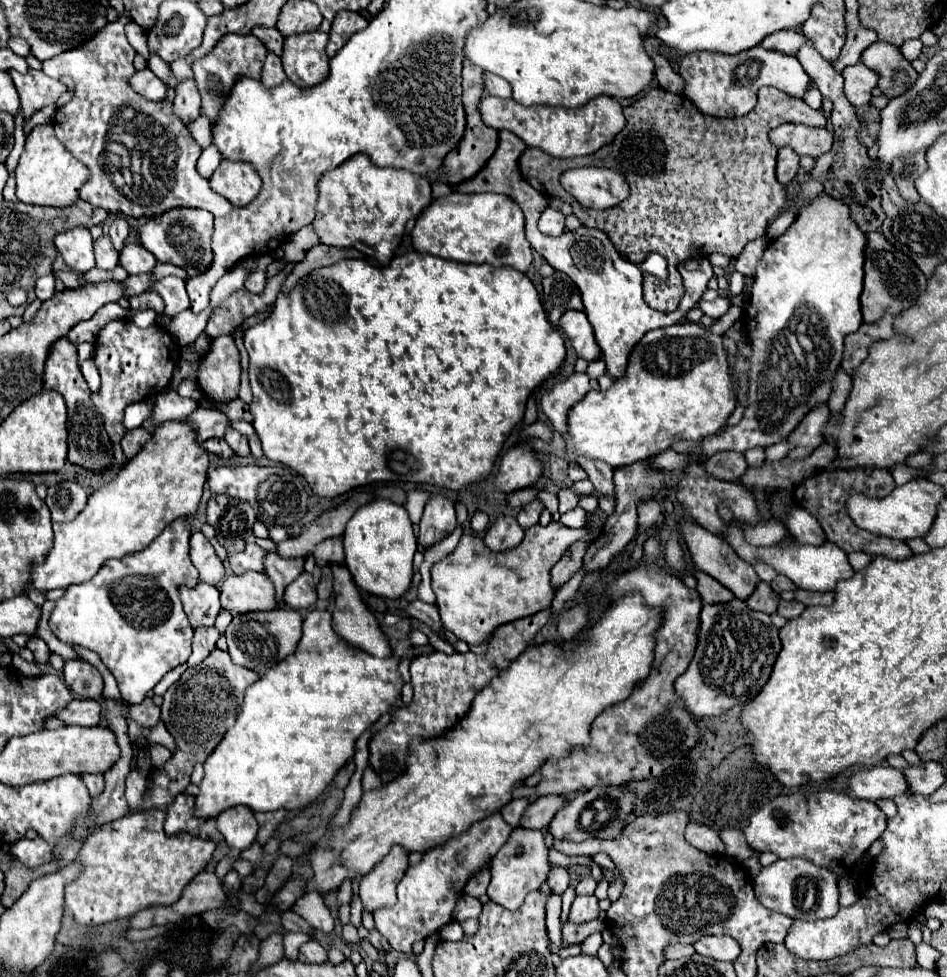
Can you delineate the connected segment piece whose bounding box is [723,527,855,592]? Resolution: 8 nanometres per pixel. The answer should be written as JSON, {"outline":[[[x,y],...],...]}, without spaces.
{"outline":[[[730,527],[725,534],[725,540],[729,542],[729,546],[735,550],[735,554],[739,558],[743,558],[745,562],[753,562],[753,560],[763,560],[767,564],[773,564],[775,570],[783,576],[787,576],[797,588],[801,590],[811,590],[811,592],[831,592],[835,590],[837,582],[839,580],[849,580],[855,570],[851,568],[849,560],[847,560],[847,554],[831,544],[831,542],[825,542],[823,546],[807,546],[807,544],[795,544],[795,546],[787,546],[783,548],[781,544],[779,546],[773,546],[773,548],[757,548],[757,546],[751,546],[743,540],[743,530],[738,527]]]}

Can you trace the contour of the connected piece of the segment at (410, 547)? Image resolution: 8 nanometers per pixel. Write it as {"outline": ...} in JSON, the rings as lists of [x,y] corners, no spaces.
{"outline":[[[375,500],[361,506],[345,528],[345,566],[353,574],[355,584],[375,596],[401,598],[413,580],[413,556],[417,550],[413,526],[403,506],[391,500]]]}

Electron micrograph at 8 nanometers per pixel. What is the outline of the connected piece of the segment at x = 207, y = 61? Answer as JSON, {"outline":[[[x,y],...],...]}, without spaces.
{"outline":[[[227,34],[213,50],[211,54],[207,54],[205,58],[201,60],[195,60],[191,70],[193,70],[193,78],[197,82],[197,90],[201,94],[201,114],[205,114],[209,118],[211,124],[215,124],[217,116],[219,116],[219,110],[223,108],[225,100],[227,100],[227,94],[231,92],[233,84],[241,78],[241,76],[247,76],[247,78],[261,78],[261,68],[263,68],[263,62],[265,62],[265,56],[267,56],[267,50],[265,46],[253,38],[253,34],[247,34],[247,36],[239,36],[239,34]]]}

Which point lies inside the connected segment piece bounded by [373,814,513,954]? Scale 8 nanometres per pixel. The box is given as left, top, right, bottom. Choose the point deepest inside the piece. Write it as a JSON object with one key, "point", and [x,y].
{"point":[428,893]}

